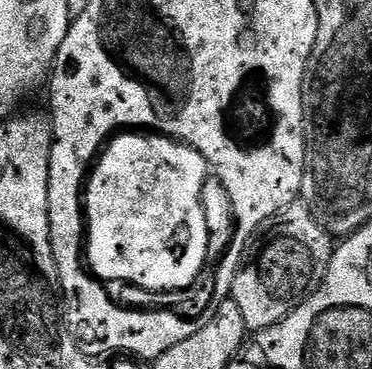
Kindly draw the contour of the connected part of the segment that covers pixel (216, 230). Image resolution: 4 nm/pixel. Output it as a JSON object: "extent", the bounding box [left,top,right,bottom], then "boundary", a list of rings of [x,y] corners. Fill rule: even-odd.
{"extent":[157,176,237,320],"boundary":[[[208,176],[204,180],[203,191],[201,192],[200,198],[203,201],[205,225],[208,228],[207,261],[202,268],[200,268],[199,275],[196,276],[195,282],[178,292],[160,293],[157,298],[160,302],[158,304],[160,307],[166,308],[170,310],[171,313],[181,316],[182,318],[194,318],[196,320],[202,319],[204,315],[208,313],[209,307],[213,302],[215,285],[219,277],[221,277],[221,263],[224,261],[223,253],[230,248],[231,241],[236,241],[237,238],[235,209],[231,203],[231,193],[225,188],[222,177]]]}

